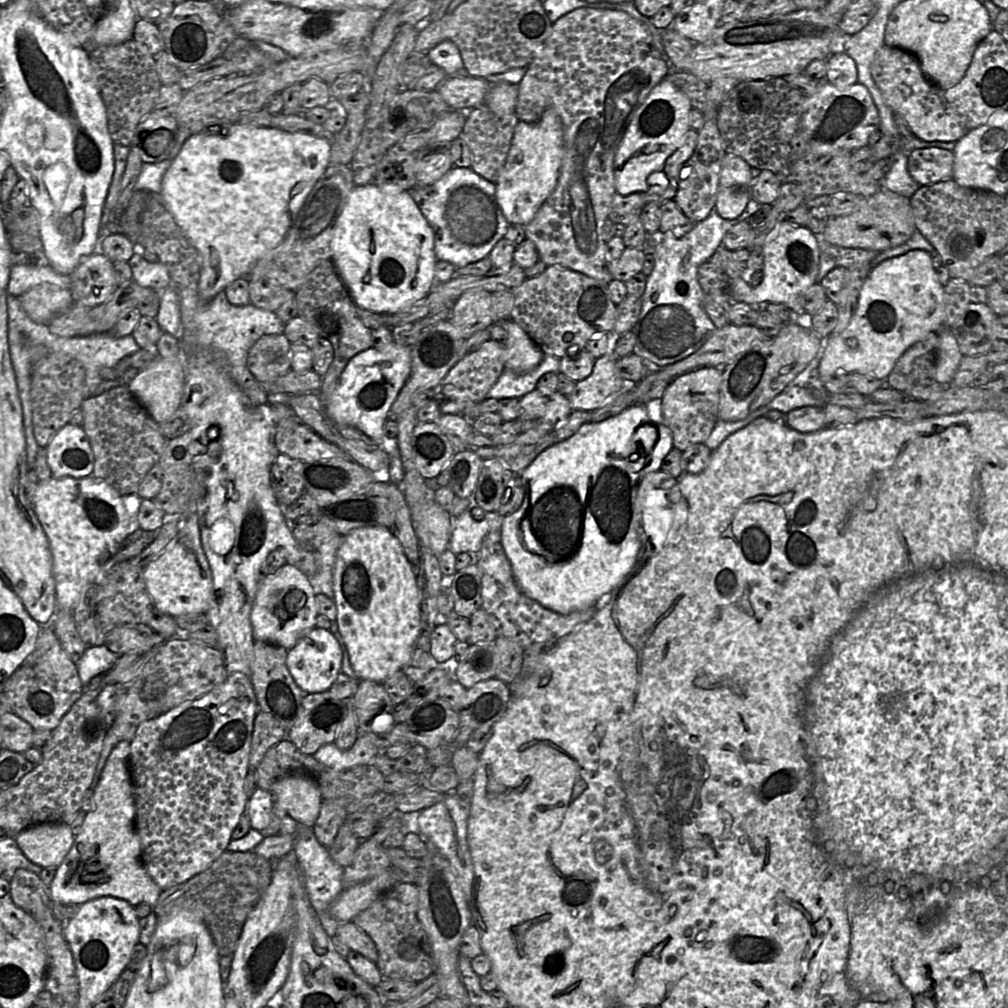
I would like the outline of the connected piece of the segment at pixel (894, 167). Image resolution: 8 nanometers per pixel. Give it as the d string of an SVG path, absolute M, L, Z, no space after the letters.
M896 152L890 170L880 183L883 188L910 198L920 185L909 174L907 164L908 152Z

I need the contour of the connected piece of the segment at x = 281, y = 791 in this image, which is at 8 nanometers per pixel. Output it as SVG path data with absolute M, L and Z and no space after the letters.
M302 772L287 774L274 783L270 792L288 816L300 826L312 828L323 801L320 788L312 776Z

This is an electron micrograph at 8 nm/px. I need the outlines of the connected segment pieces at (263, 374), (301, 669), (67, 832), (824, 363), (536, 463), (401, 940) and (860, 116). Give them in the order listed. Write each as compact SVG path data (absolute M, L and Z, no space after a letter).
M284 333L264 335L253 344L246 365L256 381L274 379L291 369L290 344Z
M312 628L303 634L287 651L286 665L299 688L305 693L320 693L329 690L341 672L342 649L329 629Z
M40 823L15 836L24 855L43 867L58 867L70 851L75 835L66 823Z
M915 249L884 260L873 268L859 294L858 304L846 329L838 335L822 339L826 343L816 369L818 382L827 380L837 372L862 373L881 380L887 379L900 356L913 344L932 332L945 328L944 286L933 268L930 253Z
M634 404L621 413L607 418L601 422L587 422L580 426L578 431L568 439L544 449L533 462L519 475L525 489L525 497L520 508L503 519L501 537L505 553L510 561L514 578L520 590L540 605L558 614L567 615L576 611L603 606L604 599L611 595L624 582L628 574L636 570L636 557L640 550L640 538L634 525L634 507L638 488L642 479L649 473L661 470L665 456L674 448L670 430L664 424L657 424L658 439L650 454L642 450L639 439L633 438L633 432L641 425L651 423L654 425L650 412L644 405Z
M397 883L353 919L374 941L378 951L376 965L383 978L421 982L435 973L431 945L417 917L418 897L416 884Z
M824 79L819 90L805 98L801 108L801 132L809 150L816 155L843 154L867 146L869 136L879 127L878 109L868 89L858 82L837 87Z

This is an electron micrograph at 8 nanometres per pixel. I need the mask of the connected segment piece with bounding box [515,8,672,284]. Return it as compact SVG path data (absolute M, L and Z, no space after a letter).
M578 8L567 13L552 24L551 34L548 37L540 54L527 67L526 73L517 85L517 102L515 114L519 121L529 124L537 123L543 112L548 109L554 109L563 125L563 146L564 155L557 184L550 196L543 202L536 212L533 220L525 225L524 231L526 239L529 239L536 246L539 259L546 266L560 266L575 272L582 273L590 278L602 281L608 284L613 280L610 265L611 261L606 253L606 242L603 240L603 225L608 218L613 197L616 193L614 187L614 160L625 133L625 130L633 118L637 109L647 98L651 90L671 72L672 68L666 59L662 56L654 45L652 35L648 29L638 20L628 15L626 12L612 9L593 9Z

